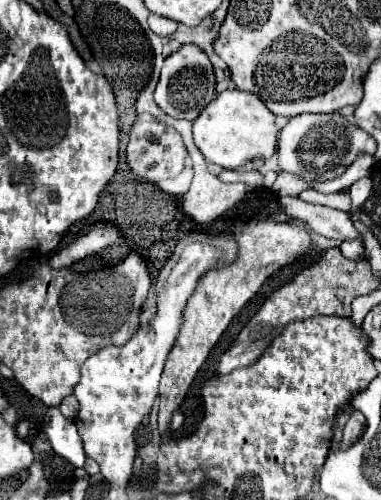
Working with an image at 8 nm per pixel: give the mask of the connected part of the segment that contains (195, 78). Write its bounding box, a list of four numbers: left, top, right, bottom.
[155,44,215,120]

